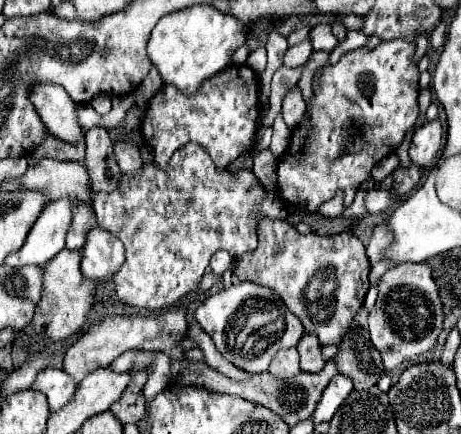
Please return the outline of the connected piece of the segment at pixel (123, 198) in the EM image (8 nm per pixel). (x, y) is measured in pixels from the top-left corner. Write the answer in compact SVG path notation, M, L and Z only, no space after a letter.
M187 143L173 157L167 169L155 163L145 165L135 177L123 175L119 189L113 191L113 199L97 199L93 203L97 223L107 227L125 245L125 265L113 275L117 297L133 307L143 309L167 309L177 305L185 295L199 287L199 281L209 265L215 251L223 249L233 259L257 247L257 221L259 205L265 199L265 187L253 175L253 171L243 169L237 173L217 171L209 153L201 149L199 143Z

